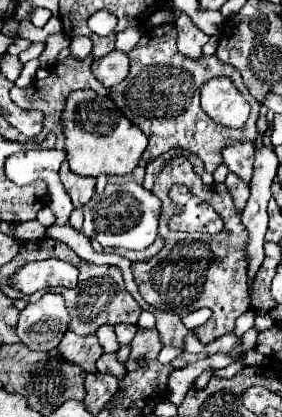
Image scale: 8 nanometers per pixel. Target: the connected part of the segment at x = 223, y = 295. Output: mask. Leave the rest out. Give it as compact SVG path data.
M184 156L172 158L170 164L164 166L164 170L158 174L156 184L152 188L152 194L162 200L162 216L170 216L170 198L168 190L174 184L184 184L190 188L192 194L202 196L204 202L216 208L220 216L224 216L224 230L220 234L200 234L198 238L186 238L184 232L172 232L168 224L158 226L158 234L166 240L164 248L146 262L134 262L132 272L136 278L136 284L140 288L142 298L152 304L158 310L182 310L184 314L198 310L200 306L208 306L212 310L210 320L206 324L194 329L194 332L202 344L208 344L228 332L232 332L234 322L240 314L244 314L250 308L250 296L248 296L248 284L246 284L246 268L244 268L244 246L248 240L248 232L242 226L240 214L236 214L234 202L226 186L204 186L200 176L192 172L190 162Z

